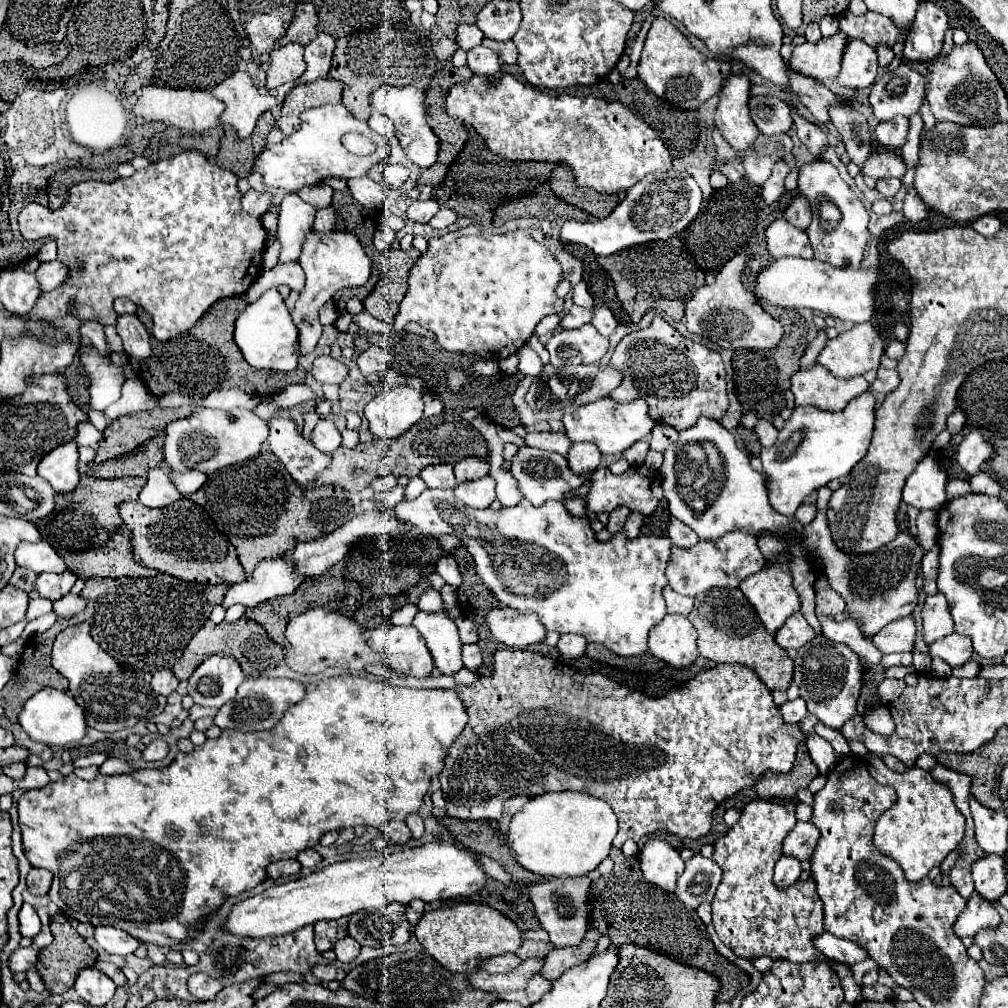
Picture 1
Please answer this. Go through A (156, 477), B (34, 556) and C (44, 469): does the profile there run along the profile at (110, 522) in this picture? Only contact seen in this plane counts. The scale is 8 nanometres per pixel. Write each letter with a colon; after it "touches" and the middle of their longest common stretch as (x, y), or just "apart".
A: touches (141, 488)
B: touches (56, 552)
C: touches (69, 491)

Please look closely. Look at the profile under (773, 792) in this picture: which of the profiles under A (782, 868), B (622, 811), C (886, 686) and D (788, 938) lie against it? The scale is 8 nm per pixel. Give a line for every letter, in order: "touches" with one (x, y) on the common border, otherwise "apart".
A: apart
B: touches (778, 771)
C: apart
D: touches (769, 799)

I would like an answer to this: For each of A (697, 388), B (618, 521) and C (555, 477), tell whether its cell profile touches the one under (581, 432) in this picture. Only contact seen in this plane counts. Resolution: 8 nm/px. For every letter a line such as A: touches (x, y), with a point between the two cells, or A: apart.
A: touches (634, 400)
B: apart
C: apart

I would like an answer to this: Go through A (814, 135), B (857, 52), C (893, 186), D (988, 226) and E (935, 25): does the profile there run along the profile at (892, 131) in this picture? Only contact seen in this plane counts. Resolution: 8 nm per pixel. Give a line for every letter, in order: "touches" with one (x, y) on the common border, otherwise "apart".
A: apart
B: apart
C: apart
D: apart
E: apart

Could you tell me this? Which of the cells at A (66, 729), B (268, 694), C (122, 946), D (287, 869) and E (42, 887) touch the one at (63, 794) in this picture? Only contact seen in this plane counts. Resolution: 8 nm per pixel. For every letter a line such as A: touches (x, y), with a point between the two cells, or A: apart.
A: apart
B: touches (275, 724)
C: touches (119, 928)
D: touches (275, 862)
E: touches (51, 871)

